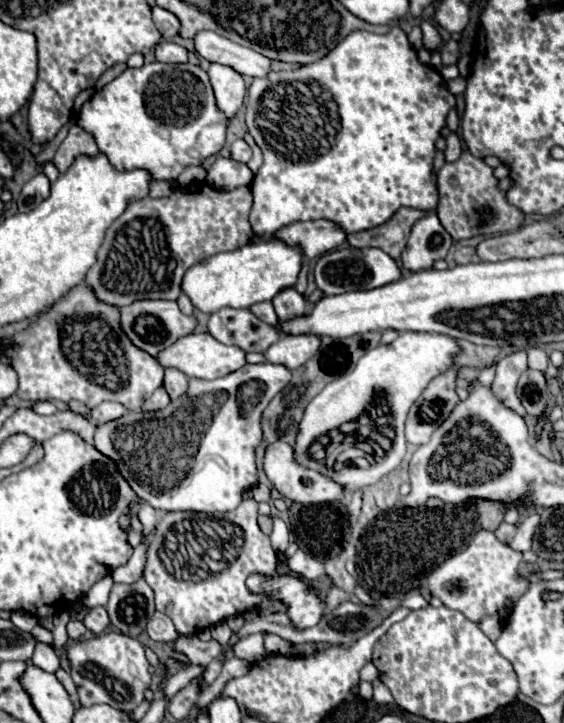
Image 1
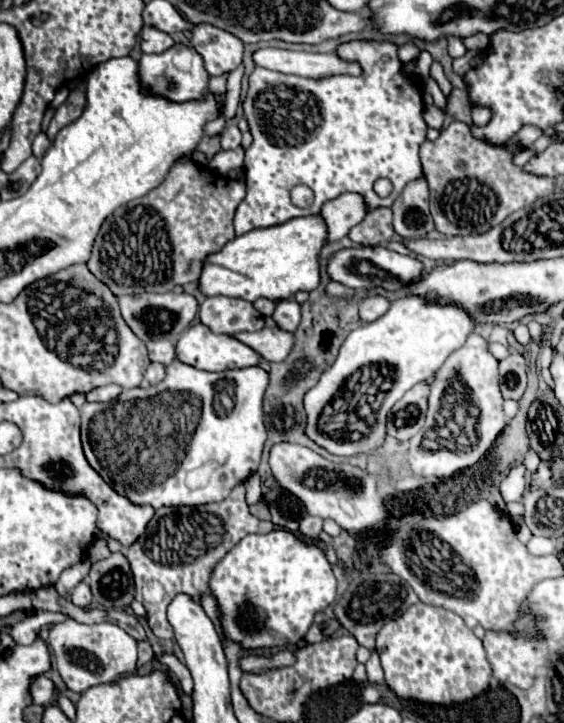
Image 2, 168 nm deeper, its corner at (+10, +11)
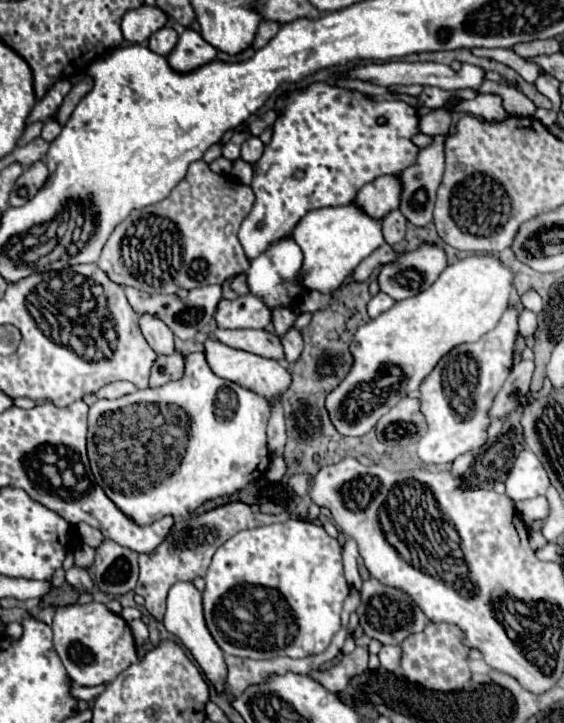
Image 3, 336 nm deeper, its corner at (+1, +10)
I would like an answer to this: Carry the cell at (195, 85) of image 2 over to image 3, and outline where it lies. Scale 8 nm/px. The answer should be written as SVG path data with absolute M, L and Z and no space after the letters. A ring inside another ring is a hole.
M187 28L181 36L173 52L167 56L175 70L193 70L195 66L203 66L203 62L211 62L217 58L217 50L203 40L199 32Z

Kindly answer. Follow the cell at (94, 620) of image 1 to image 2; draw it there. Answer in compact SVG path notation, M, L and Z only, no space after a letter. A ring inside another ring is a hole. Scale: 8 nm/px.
M80 583L72 595L70 595L70 601L76 605L76 607L88 607L92 603L92 593L90 593L90 587L86 583Z

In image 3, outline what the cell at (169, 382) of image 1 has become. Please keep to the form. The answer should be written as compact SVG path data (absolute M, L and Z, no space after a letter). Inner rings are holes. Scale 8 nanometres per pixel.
M143 312L139 316L139 326L141 326L141 332L143 332L145 340L149 342L149 346L157 354L171 354L175 350L173 332L169 330L169 326L161 318L157 318L149 312Z

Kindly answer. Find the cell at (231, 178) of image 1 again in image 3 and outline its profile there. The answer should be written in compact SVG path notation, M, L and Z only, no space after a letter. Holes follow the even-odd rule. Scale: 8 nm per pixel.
M249 136L241 146L241 158L249 164L255 164L261 158L263 148L265 148L265 144L257 136Z

